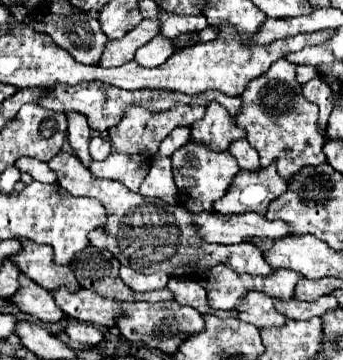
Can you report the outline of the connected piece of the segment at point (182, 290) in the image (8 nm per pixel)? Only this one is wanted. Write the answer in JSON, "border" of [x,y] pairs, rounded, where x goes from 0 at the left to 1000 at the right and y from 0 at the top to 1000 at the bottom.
{"border":[[[499,769],[487,797],[507,819],[507,833],[531,847],[569,853],[586,872],[621,872],[633,881],[691,881],[691,858],[685,864],[627,864],[615,858],[601,806],[580,792],[577,781],[536,769]]]}

